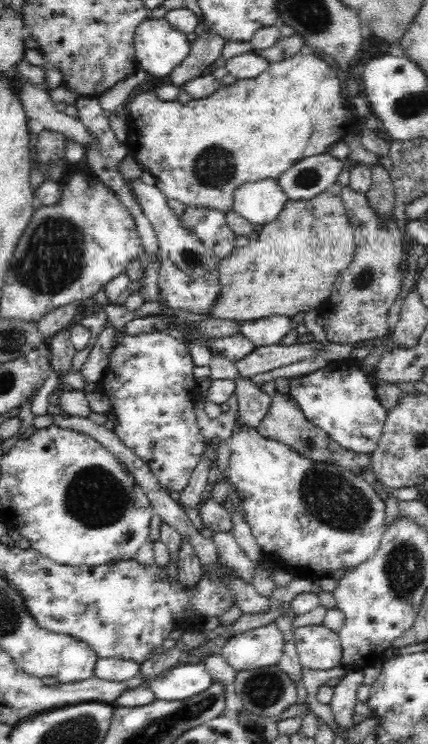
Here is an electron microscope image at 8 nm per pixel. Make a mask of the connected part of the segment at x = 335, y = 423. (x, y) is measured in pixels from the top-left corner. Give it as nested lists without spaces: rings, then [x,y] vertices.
[[[346,359],[332,361],[332,364],[328,363],[327,365],[328,368],[320,368],[316,372],[289,379],[287,395],[296,401],[306,419],[314,426],[325,430],[330,438],[335,440],[342,448],[351,450],[356,454],[372,456],[377,449],[388,414],[388,411],[378,402],[376,395],[374,395],[374,382],[376,382],[376,379],[372,375],[368,375],[366,371],[352,366],[352,362],[346,362]]]

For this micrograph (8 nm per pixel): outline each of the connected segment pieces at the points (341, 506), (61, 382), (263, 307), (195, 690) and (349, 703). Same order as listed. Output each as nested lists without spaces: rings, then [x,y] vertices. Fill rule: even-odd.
[[[236,426],[225,479],[238,495],[244,519],[256,543],[271,565],[304,580],[333,578],[334,572],[356,570],[378,551],[387,530],[385,500],[374,491],[372,481],[340,465],[311,461],[283,442],[264,438],[256,429]]]
[[[71,322],[66,329],[62,329],[53,335],[52,340],[49,340],[49,353],[51,358],[51,372],[58,375],[58,382],[56,384],[56,392],[69,389],[69,385],[65,382],[66,376],[72,372],[72,358],[76,354],[76,349],[72,347],[72,341],[69,337],[69,328],[76,324]]]
[[[336,180],[320,194],[301,201],[286,201],[278,218],[264,225],[256,242],[236,245],[220,260],[221,290],[213,303],[212,317],[241,322],[255,321],[274,315],[294,316],[300,310],[317,309],[330,297],[336,277],[351,262],[355,253],[354,229],[341,199],[343,186]]]
[[[205,663],[194,664],[178,664],[170,669],[167,669],[164,674],[156,677],[148,687],[154,693],[154,698],[165,701],[184,700],[185,698],[193,697],[195,694],[200,694],[202,691],[208,690],[213,678],[208,674]]]
[[[347,670],[340,682],[334,687],[334,694],[330,706],[336,722],[344,728],[354,724],[354,704],[356,704],[356,691],[363,684],[362,671]]]

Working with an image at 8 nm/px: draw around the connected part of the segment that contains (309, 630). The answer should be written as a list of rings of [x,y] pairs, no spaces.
[[[323,624],[295,628],[293,642],[302,666],[310,670],[330,670],[340,667],[342,648],[339,634]]]

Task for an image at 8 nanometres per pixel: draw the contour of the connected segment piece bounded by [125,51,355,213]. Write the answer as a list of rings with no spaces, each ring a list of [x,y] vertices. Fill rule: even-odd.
[[[303,51],[298,56],[293,55],[290,58],[283,59],[281,62],[270,64],[266,70],[263,70],[256,78],[237,81],[233,86],[219,88],[214,94],[208,95],[206,99],[192,99],[188,103],[180,103],[178,100],[162,101],[154,94],[140,94],[134,98],[134,102],[127,104],[125,110],[128,111],[128,140],[127,150],[134,154],[136,162],[143,167],[144,171],[150,172],[155,178],[155,186],[167,199],[178,200],[186,207],[209,207],[225,213],[233,210],[234,191],[243,184],[276,179],[282,172],[290,169],[294,164],[304,158],[309,158],[318,154],[326,153],[326,148],[332,146],[334,142],[342,141],[342,138],[348,132],[354,131],[355,114],[352,114],[352,108],[348,108],[340,96],[340,86],[338,78],[334,76],[332,68],[326,64],[326,61],[314,52]]]

